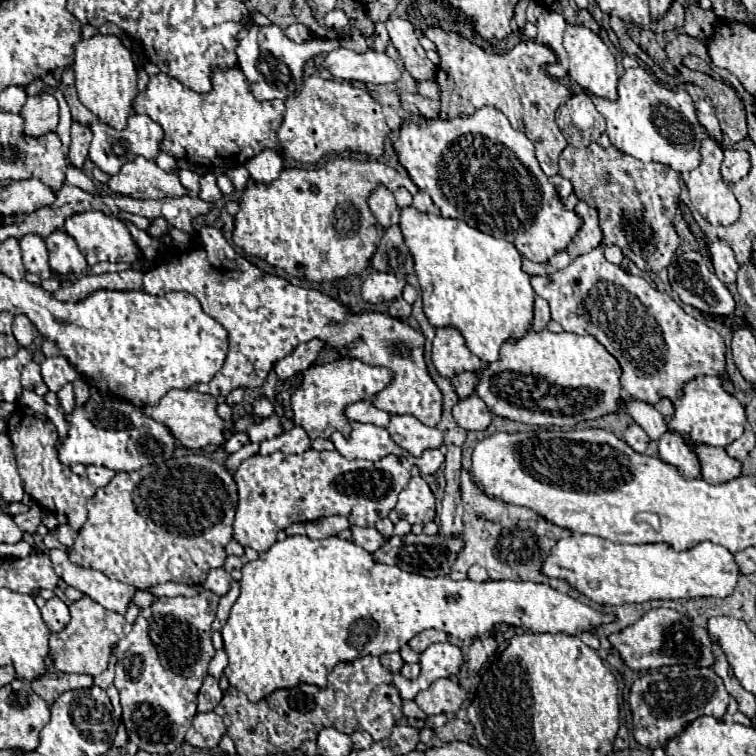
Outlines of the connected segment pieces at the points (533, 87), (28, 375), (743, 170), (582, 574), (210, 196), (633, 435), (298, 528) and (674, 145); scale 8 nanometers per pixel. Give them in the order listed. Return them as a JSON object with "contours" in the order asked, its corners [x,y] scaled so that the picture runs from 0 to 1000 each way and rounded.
{"contours":[[[[563,38],[561,46],[577,57],[582,86],[577,110],[585,120],[582,128],[582,155],[598,157],[603,152],[624,152],[638,142],[653,142],[664,147],[675,165],[690,173],[709,197],[709,210],[717,226],[730,234],[738,229],[738,208],[751,192],[743,173],[735,168],[733,147],[741,136],[751,134],[757,123],[730,99],[725,99],[722,86],[730,67],[709,54],[688,54],[677,67],[667,73],[643,70],[638,62],[611,52],[606,44],[593,44],[585,38]]],[[[40,478],[32,488],[29,488],[29,512],[32,515],[48,515],[56,507],[53,499],[53,483],[48,478]]],[[[979,197],[958,200],[958,213],[955,213],[952,229],[960,242],[974,242],[974,237],[981,237],[989,229],[989,221],[992,221],[992,210],[989,210],[987,200],[979,200]]],[[[754,708],[741,713],[714,755],[730,766],[749,766],[757,779],[794,800],[852,798],[862,792],[963,790],[979,761],[968,731],[939,716],[929,716],[907,729],[892,729],[884,718],[820,721],[786,708]]],[[[272,229],[272,231],[265,234],[265,258],[262,261],[270,263],[270,266],[278,266],[278,269],[294,263],[294,255],[286,245],[286,231],[283,229]]],[[[833,560],[833,562],[831,562],[831,567],[828,567],[828,573],[825,573],[825,583],[828,583],[841,599],[852,599],[854,591],[857,591],[857,586],[860,586],[857,575],[852,573],[852,567],[849,567],[847,562],[841,562],[841,560]]],[[[439,681],[439,684],[426,684],[410,692],[384,694],[381,700],[376,700],[376,705],[378,708],[405,708],[410,713],[431,713],[437,708],[447,708],[452,700],[460,700],[460,697],[463,697],[460,687],[450,681]]],[[[849,89],[828,91],[817,110],[817,134],[780,126],[802,157],[802,179],[820,200],[847,210],[870,213],[897,229],[921,224],[929,213],[926,189],[937,181],[921,155],[921,142],[907,120],[886,120],[870,112]]]]}

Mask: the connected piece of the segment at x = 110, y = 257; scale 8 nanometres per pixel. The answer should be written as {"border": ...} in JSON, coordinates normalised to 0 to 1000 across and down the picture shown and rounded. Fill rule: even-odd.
{"border":[[[111,279],[111,282],[98,282],[95,287],[90,287],[85,292],[85,298],[79,300],[79,306],[87,306],[103,324],[103,329],[111,335],[116,351],[127,351],[132,345],[161,345],[161,348],[175,348],[185,340],[185,329],[180,327],[172,306],[167,303],[167,298],[146,284],[138,284],[135,279]]]}

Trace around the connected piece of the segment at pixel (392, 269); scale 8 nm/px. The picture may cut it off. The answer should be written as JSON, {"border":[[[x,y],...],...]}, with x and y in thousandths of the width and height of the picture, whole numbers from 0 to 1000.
{"border":[[[524,298],[508,303],[505,319],[497,335],[492,337],[489,348],[497,358],[505,358],[505,361],[521,361],[521,364],[548,361],[545,337],[540,337],[540,327],[534,327],[534,316]]]}

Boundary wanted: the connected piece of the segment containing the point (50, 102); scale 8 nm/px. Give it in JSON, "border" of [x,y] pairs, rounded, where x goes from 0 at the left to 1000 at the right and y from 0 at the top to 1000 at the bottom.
{"border":[[[63,123],[37,128],[26,152],[32,157],[32,176],[40,181],[56,181],[66,173],[74,173],[77,134],[71,126]]]}

